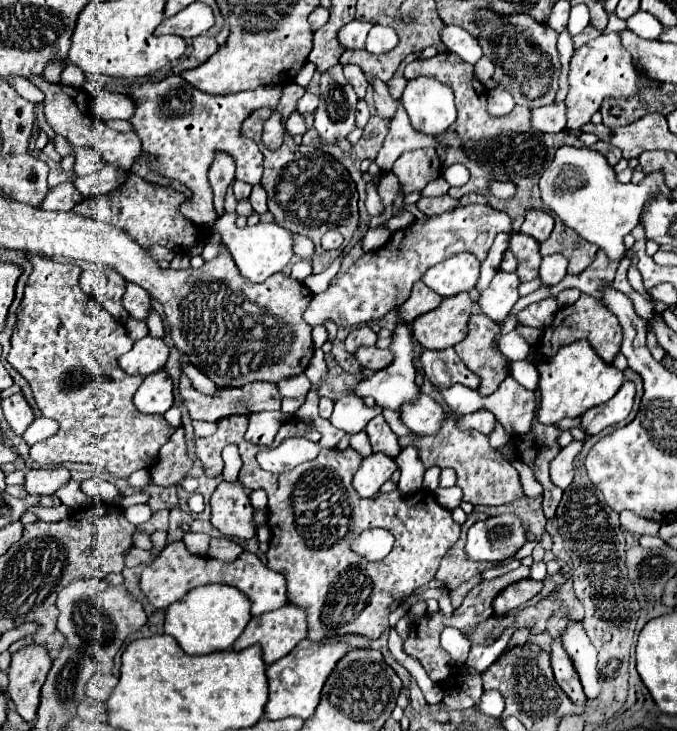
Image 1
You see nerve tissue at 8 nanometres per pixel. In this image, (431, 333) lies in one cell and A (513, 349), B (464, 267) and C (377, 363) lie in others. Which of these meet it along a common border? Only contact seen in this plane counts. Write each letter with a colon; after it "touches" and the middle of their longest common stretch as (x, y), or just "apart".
A: apart
B: touches (457, 294)
C: apart

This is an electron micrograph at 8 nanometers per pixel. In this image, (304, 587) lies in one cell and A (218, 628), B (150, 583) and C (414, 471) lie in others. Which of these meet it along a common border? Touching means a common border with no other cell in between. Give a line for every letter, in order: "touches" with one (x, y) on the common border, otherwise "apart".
A: apart
B: touches (284, 579)
C: touches (409, 495)

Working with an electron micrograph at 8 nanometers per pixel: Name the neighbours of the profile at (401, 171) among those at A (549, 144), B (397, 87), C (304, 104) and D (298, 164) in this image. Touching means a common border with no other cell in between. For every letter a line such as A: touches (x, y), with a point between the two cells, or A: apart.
A: touches (438, 158)
B: apart
C: apart
D: apart

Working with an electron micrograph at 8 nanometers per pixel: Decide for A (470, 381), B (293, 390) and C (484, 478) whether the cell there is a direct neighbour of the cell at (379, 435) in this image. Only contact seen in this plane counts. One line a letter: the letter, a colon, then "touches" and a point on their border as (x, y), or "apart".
A: apart
B: apart
C: touches (398, 443)

